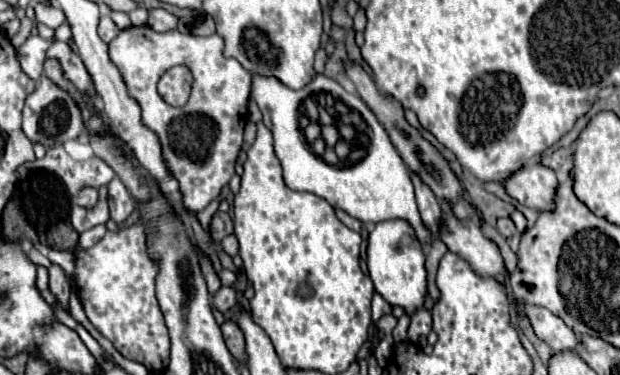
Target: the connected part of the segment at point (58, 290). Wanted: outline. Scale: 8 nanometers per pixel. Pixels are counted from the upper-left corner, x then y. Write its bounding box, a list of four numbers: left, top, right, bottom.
[49,265,71,309]

